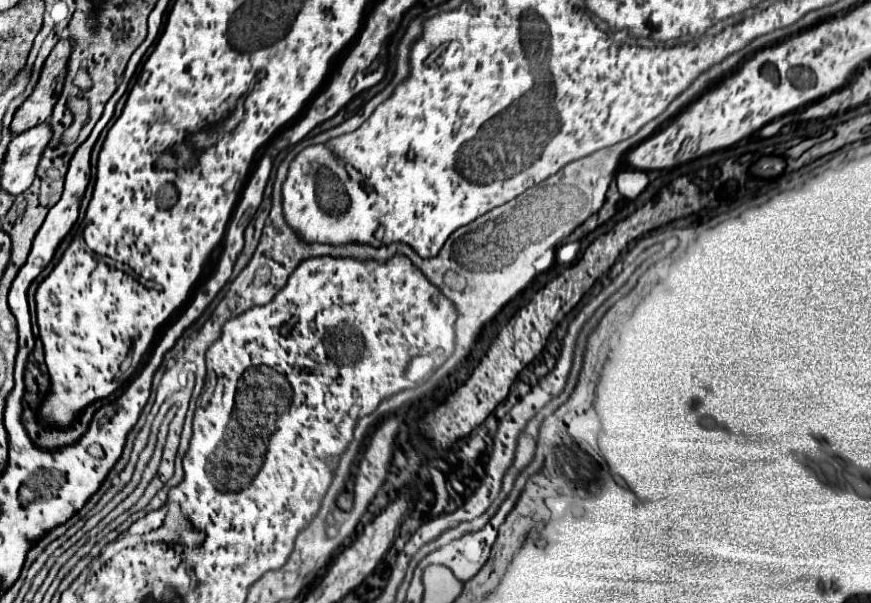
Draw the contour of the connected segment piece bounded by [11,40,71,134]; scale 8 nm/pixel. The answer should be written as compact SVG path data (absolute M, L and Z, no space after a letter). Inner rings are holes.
M59 40L43 64L35 90L17 108L11 122L11 134L21 134L29 128L35 128L37 124L43 124L51 116L67 74L65 66L69 54L71 54L69 40Z

